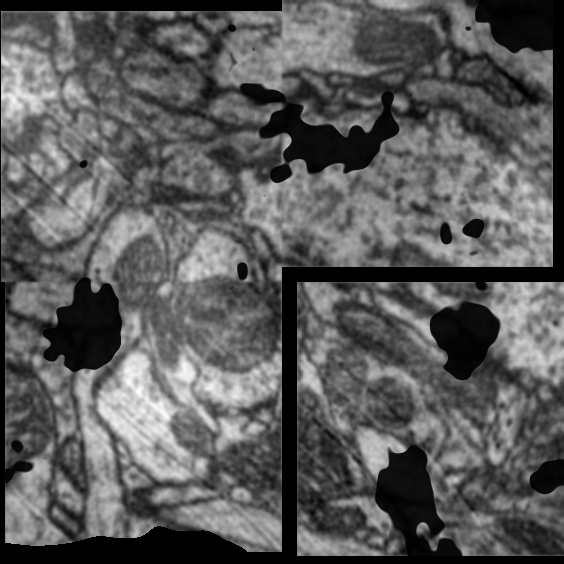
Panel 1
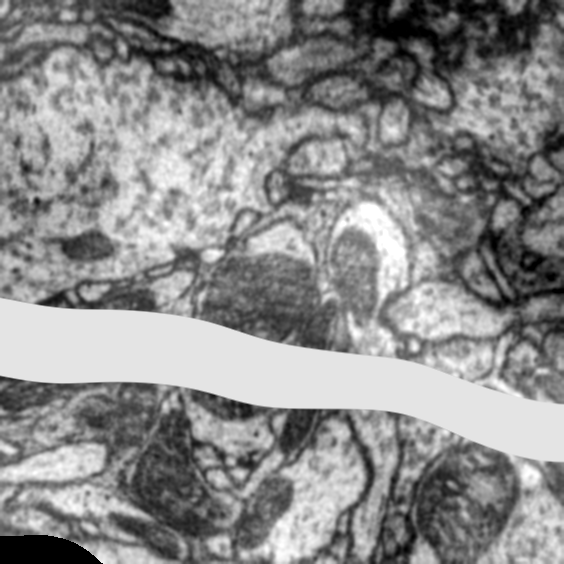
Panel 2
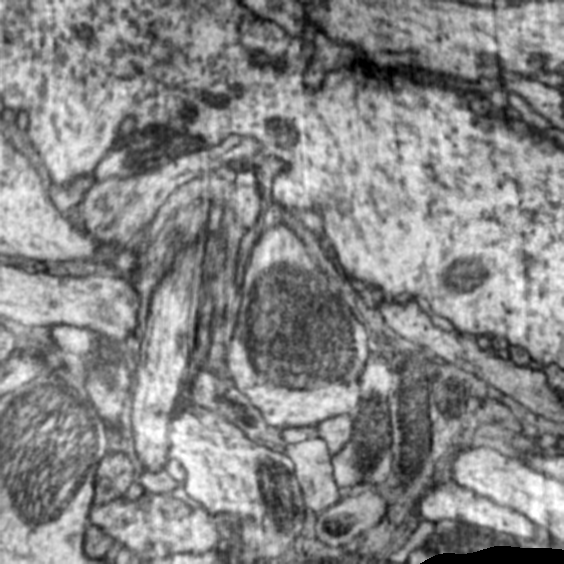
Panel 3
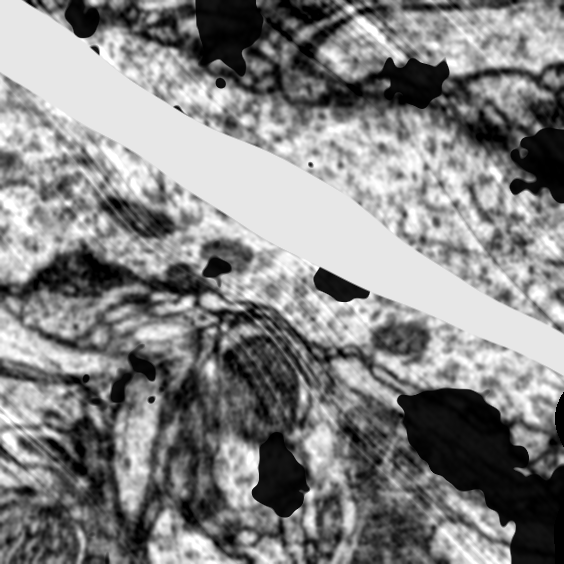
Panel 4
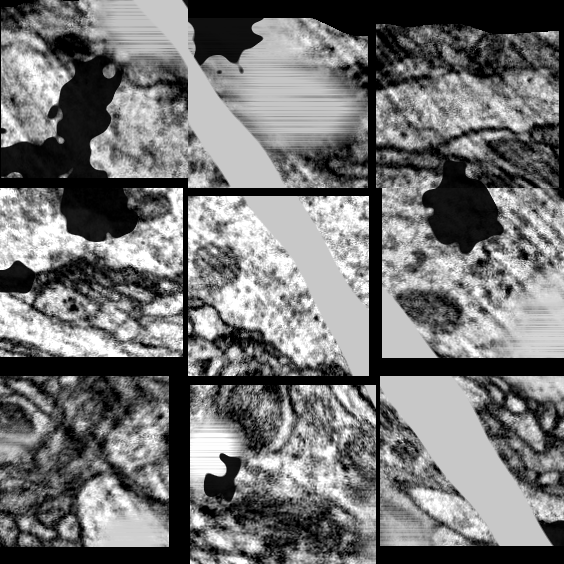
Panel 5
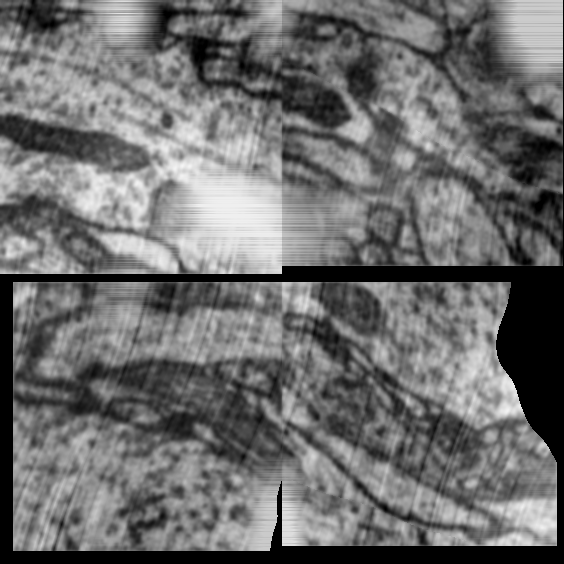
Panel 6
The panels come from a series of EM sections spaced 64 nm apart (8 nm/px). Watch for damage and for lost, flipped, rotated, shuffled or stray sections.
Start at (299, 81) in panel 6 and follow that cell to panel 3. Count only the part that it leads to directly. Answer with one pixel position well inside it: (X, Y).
(80, 341)

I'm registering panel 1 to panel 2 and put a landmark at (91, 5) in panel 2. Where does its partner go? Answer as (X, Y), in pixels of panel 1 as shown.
(434, 61)

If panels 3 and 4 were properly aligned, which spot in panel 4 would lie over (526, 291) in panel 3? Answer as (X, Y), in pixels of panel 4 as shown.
(480, 349)

